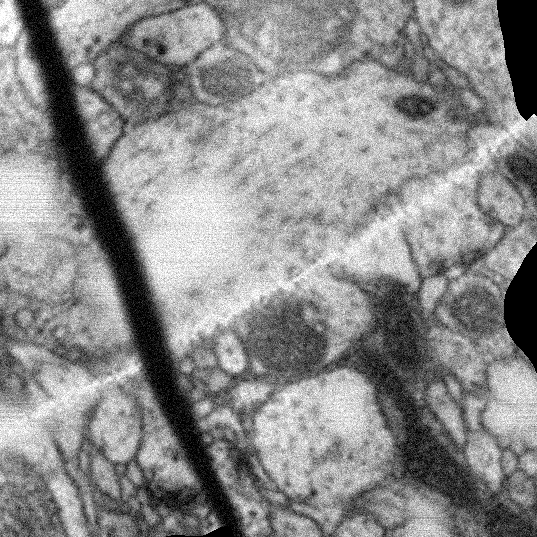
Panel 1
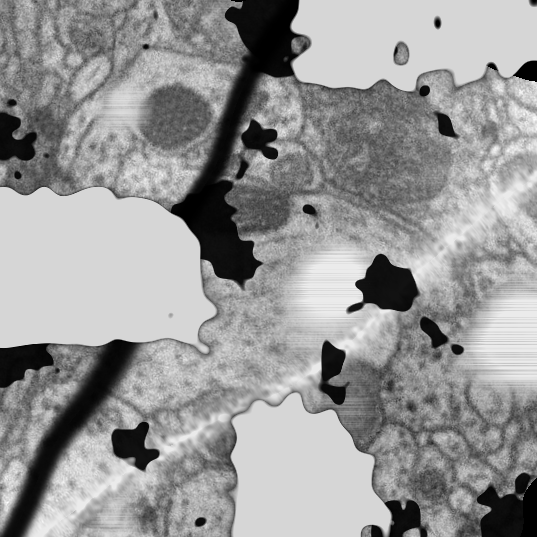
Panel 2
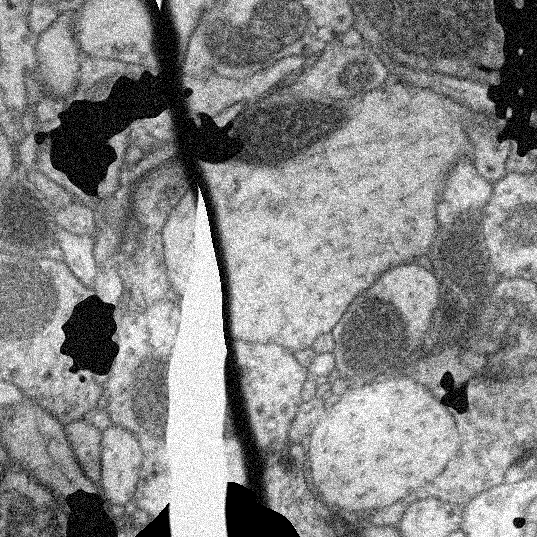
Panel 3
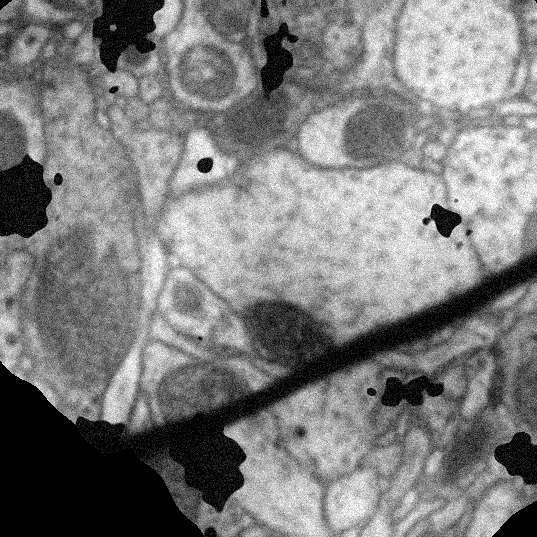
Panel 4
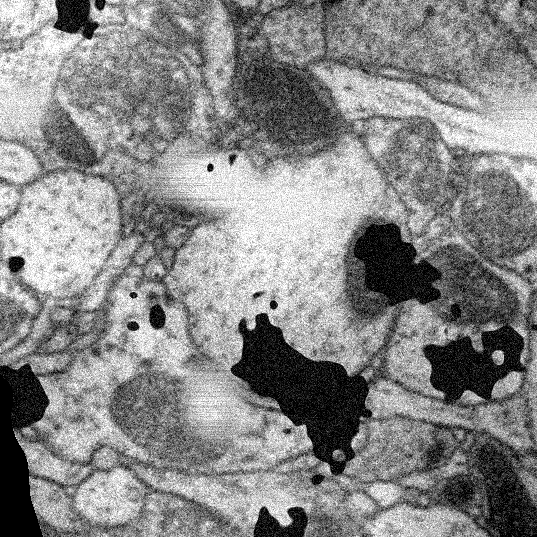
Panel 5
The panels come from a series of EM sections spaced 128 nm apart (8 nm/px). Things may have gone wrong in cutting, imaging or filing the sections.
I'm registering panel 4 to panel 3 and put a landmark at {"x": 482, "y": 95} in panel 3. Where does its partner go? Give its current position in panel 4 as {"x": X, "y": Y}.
{"x": 123, "y": 179}

